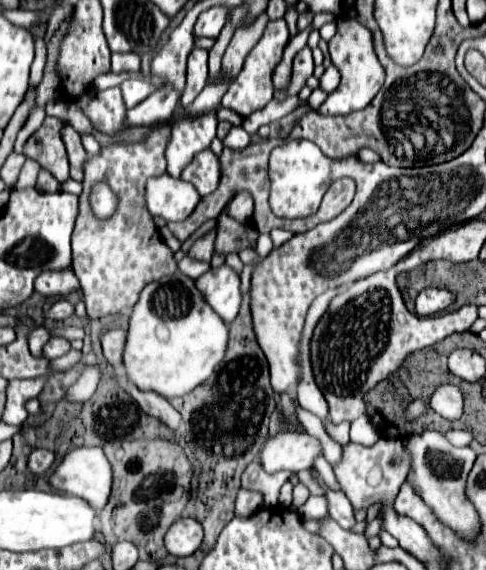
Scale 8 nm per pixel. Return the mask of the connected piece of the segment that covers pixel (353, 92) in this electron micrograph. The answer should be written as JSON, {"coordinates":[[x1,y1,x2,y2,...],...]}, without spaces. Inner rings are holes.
{"coordinates":[[339,17,337,33,329,41,329,53,331,53,333,65,341,73,341,83,323,101,323,105,317,111,321,115,347,115,347,113,365,109,373,101,373,97,379,93,379,89,383,87,383,81,385,81,385,69,379,65,377,53,373,49,373,33,351,17]]}

